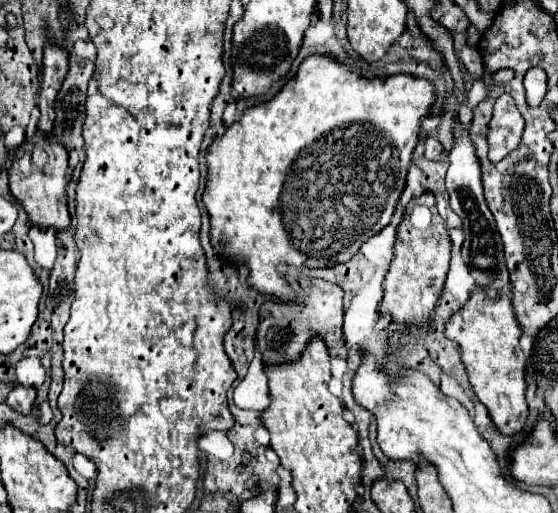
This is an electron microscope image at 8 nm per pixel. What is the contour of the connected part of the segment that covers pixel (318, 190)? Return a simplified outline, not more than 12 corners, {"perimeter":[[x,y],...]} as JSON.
{"perimeter":[[309,55],[207,147],[251,287],[393,217],[435,87]]}

